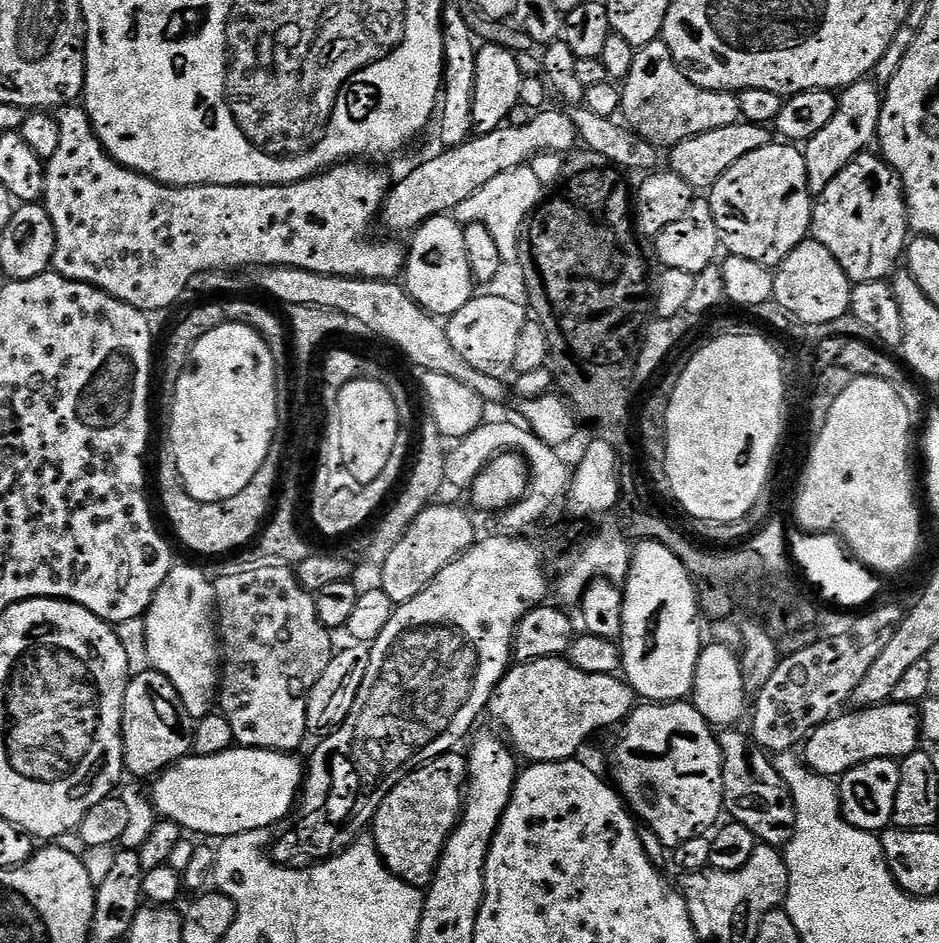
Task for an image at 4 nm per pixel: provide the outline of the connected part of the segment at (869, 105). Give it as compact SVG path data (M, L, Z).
M868 78L851 84L839 93L834 118L830 118L830 122L826 122L826 126L822 126L822 130L818 130L818 134L814 134L814 138L810 138L802 148L808 188L813 194L826 190L826 186L830 186L830 182L834 182L834 178L838 178L838 174L846 170L849 162L865 151L871 140L873 143L877 139L881 103L882 96L877 85Z

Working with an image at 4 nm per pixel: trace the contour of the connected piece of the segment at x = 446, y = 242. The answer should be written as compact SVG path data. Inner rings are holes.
M451 215L436 216L415 229L411 237L412 249L406 252L406 289L408 295L425 312L436 318L453 316L474 295L474 281L470 262L466 258L464 229Z

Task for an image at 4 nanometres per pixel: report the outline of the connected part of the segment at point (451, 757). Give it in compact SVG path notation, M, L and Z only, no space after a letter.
M456 750L450 751L428 764L423 764L421 768L415 768L406 778L399 780L394 790L390 790L386 798L382 798L370 825L371 839L375 840L384 864L399 880L421 890L427 889L436 877L436 867L446 842L451 838L456 825L460 823L460 814L466 799L468 761L458 753Z

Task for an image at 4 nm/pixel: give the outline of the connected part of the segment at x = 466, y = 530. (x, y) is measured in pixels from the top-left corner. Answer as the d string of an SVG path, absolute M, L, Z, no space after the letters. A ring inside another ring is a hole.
M433 502L428 505L426 510L422 510L422 514L418 514L418 518L414 518L410 530L406 530L402 542L398 542L398 546L394 546L394 550L390 550L390 554L382 561L381 568L384 569L380 572L378 584L386 594L390 594L390 598L397 606L410 602L410 598L418 598L418 594L422 594L422 590L426 590L426 586L430 586L430 582L434 582L434 578L442 569L450 566L450 562L457 560L478 539L476 524L472 521L471 516L473 513L467 507L464 509L459 508L456 504L440 503Z

